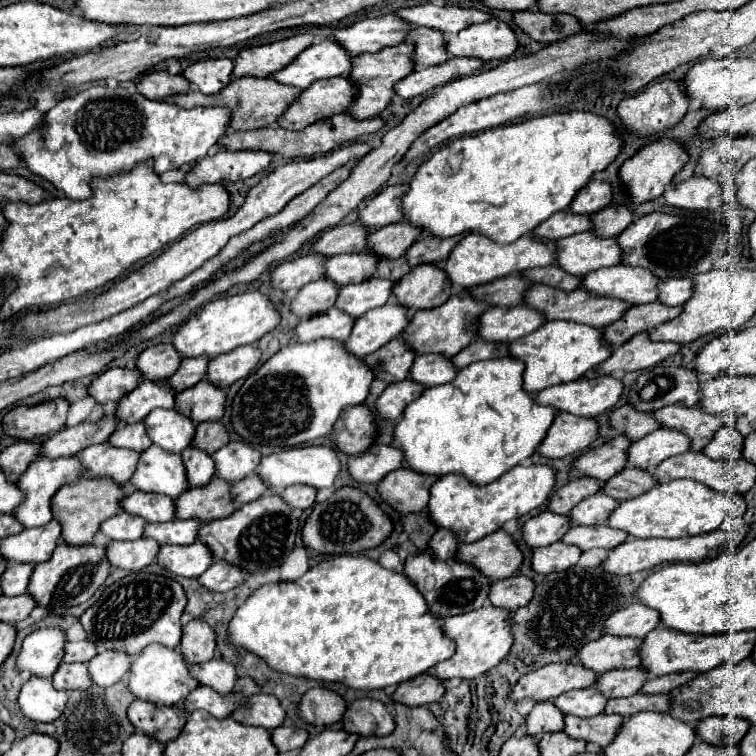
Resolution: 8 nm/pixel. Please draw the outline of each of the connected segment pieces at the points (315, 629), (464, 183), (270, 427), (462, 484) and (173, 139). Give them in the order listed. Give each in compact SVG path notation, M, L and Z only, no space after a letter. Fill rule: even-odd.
M336 555L330 557L322 563L318 563L316 567L312 567L304 577L300 577L298 581L288 581L288 583L268 583L262 585L260 589L256 589L246 603L236 611L234 619L230 621L230 643L232 645L240 645L252 653L256 653L258 657L262 657L272 669L278 669L282 673L288 675L296 675L296 677L310 677L316 681L340 681L346 683L352 689L362 689L362 691L372 691L372 689L384 689L388 685L396 685L402 681L408 681L416 675L426 673L430 667L434 667L436 663L450 659L454 655L454 639L448 639L442 631L442 623L438 621L436 615L432 615L428 611L428 603L422 599L422 593L416 589L416 585L404 575L404 573L396 573L390 571L386 567L382 567L380 563L364 557L364 555Z
M560 111L560 113L548 113L548 115L540 115L540 117L532 117L532 119L526 119L526 121L520 121L520 123L512 123L512 125L506 125L506 127L492 127L492 129L486 129L478 135L466 135L466 137L460 137L460 139L452 139L450 145L444 145L442 149L438 149L426 163L420 165L420 169L416 171L412 183L410 183L410 189L408 193L404 195L402 199L402 207L404 207L404 215L406 215L406 221L412 223L412 225L418 225L422 227L426 233L430 235L436 235L436 237L452 237L452 235L460 235L460 233L466 233L466 231L472 231L472 233L482 233L482 235L488 235L490 239L494 239L496 243L512 243L516 239L520 239L522 235L526 233L532 233L534 227L538 227L542 221L546 221L550 215L558 213L558 211L564 211L570 207L574 195L592 179L594 173L598 171L604 171L622 151L624 147L624 139L620 135L620 131L614 127L614 123L602 115L596 115L596 113L590 113L590 111Z
M336 339L292 343L254 371L232 401L232 427L250 445L296 447L330 435L344 407L360 405L368 397L374 371L350 355Z
M516 465L500 479L488 483L488 487L476 487L474 483L468 483L464 475L442 475L430 489L428 513L438 527L452 529L460 543L472 543L498 531L508 519L522 517L524 513L546 503L554 483L556 471L548 465Z
M104 83L94 85L76 97L66 97L58 101L48 113L44 113L42 127L34 129L22 139L14 141L18 157L24 161L32 175L38 175L60 189L68 199L88 199L92 177L110 177L118 171L128 171L136 163L154 159L154 169L158 173L178 169L184 163L194 163L206 157L208 149L218 145L218 139L226 133L230 121L230 111L224 107L194 107L178 109L168 101L150 101L140 93L130 93L124 87L110 89Z

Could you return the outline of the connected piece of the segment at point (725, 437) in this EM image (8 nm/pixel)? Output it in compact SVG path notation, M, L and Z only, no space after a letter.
M722 427L716 431L714 439L704 447L704 453L714 460L736 461L742 457L744 437L738 429Z

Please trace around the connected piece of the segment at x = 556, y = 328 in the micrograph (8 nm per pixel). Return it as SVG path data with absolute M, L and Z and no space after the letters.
M546 321L534 333L510 343L510 355L526 363L524 389L532 395L546 387L584 377L588 369L604 363L610 357L610 353L612 347L604 341L602 329L594 329L590 325L580 325L572 321Z

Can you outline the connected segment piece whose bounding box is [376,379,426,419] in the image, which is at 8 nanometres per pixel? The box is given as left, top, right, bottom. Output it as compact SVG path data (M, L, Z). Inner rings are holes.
M404 379L400 383L392 383L384 389L384 393L376 401L376 409L384 419L396 419L402 415L404 407L418 399L426 387L422 383L416 383L412 379Z

